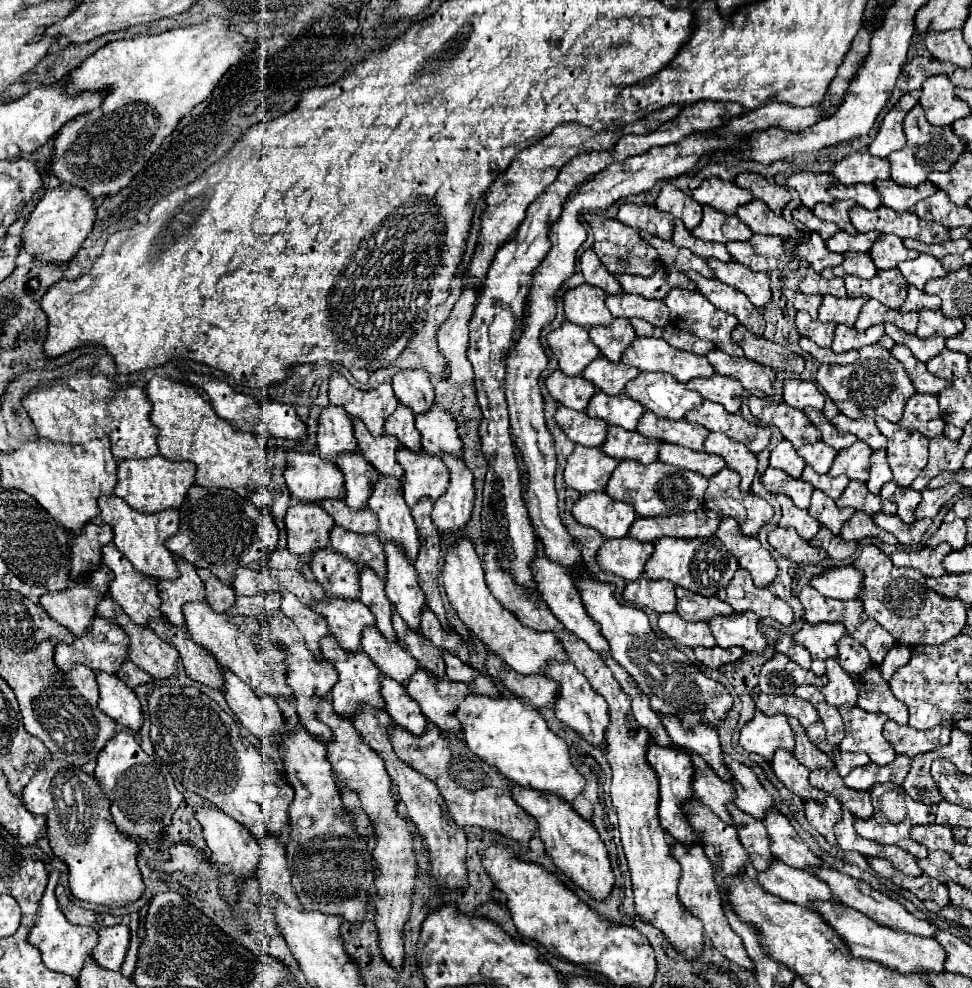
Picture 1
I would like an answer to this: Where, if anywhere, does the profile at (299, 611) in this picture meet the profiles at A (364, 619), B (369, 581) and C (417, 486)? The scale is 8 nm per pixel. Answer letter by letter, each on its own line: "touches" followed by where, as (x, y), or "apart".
A: touches (321, 617)
B: apart
C: apart

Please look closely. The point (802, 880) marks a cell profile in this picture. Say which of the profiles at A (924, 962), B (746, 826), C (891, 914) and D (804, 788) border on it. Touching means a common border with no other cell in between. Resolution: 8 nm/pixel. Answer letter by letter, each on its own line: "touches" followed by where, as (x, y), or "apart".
A: touches (819, 898)
B: touches (765, 866)
C: touches (824, 884)
D: apart

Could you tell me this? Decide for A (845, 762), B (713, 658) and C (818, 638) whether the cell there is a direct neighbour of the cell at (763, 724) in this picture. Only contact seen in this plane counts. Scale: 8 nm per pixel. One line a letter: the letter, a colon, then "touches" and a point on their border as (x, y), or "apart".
A: apart
B: apart
C: apart

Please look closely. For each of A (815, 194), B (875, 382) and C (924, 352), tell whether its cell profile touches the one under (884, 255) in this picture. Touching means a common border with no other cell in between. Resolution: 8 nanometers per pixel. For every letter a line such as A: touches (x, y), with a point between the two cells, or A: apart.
A: apart
B: apart
C: apart

